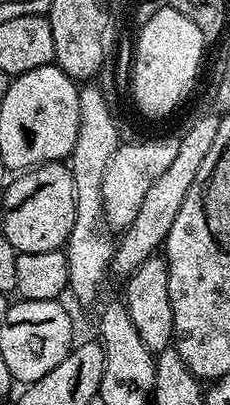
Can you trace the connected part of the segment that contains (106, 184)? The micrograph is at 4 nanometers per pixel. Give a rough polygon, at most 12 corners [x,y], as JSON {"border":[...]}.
{"border":[[174,136],[120,144],[105,179],[112,230],[137,219],[145,194],[173,164]]}

